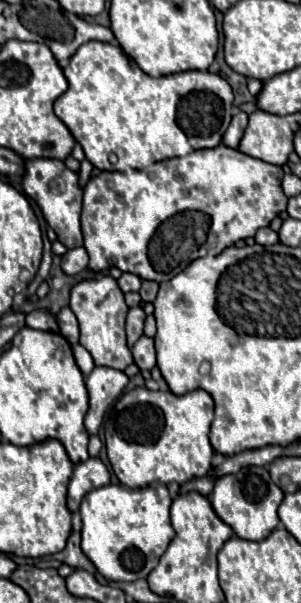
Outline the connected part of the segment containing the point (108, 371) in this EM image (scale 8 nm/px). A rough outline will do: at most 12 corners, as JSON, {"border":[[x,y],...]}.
{"border":[[96,366],[86,378],[90,408],[84,428],[98,432],[128,376]]}

